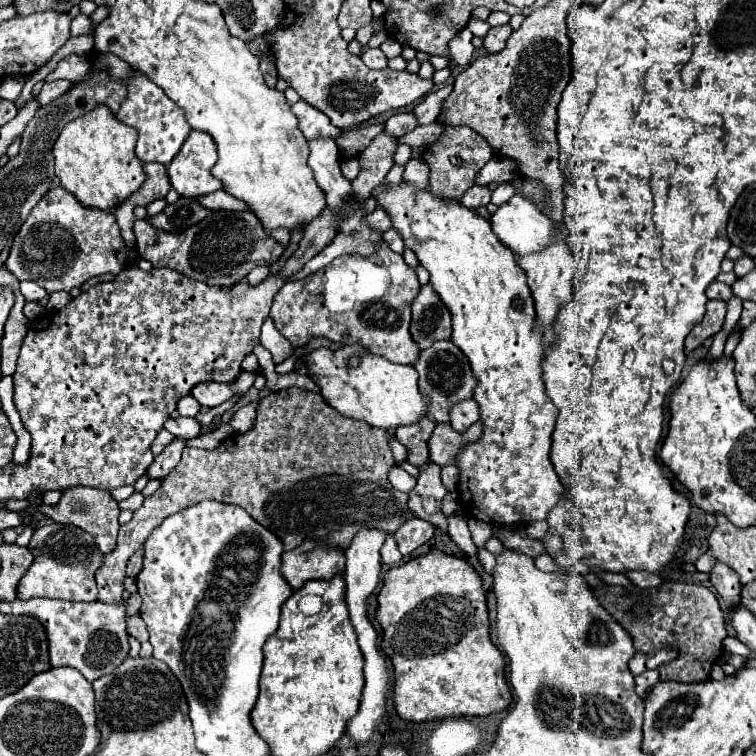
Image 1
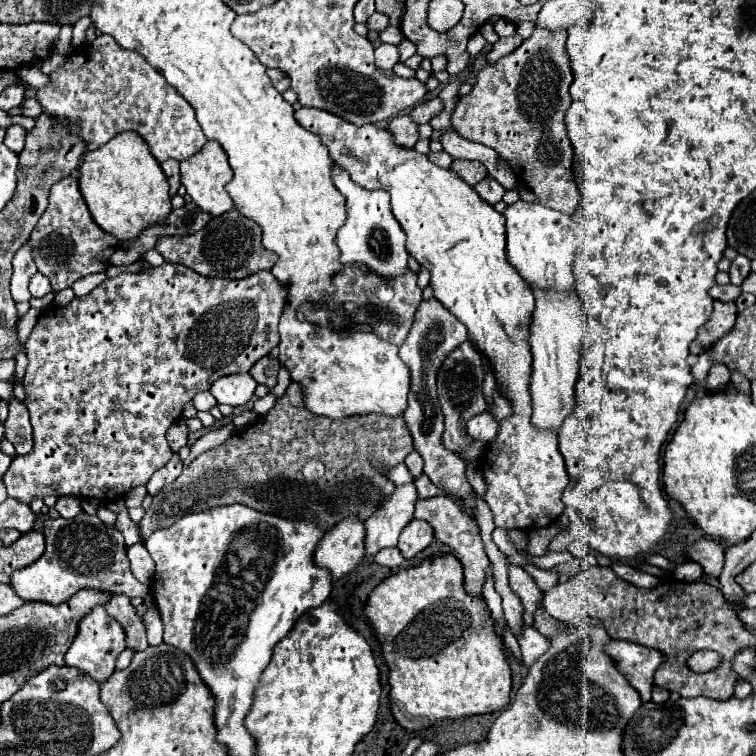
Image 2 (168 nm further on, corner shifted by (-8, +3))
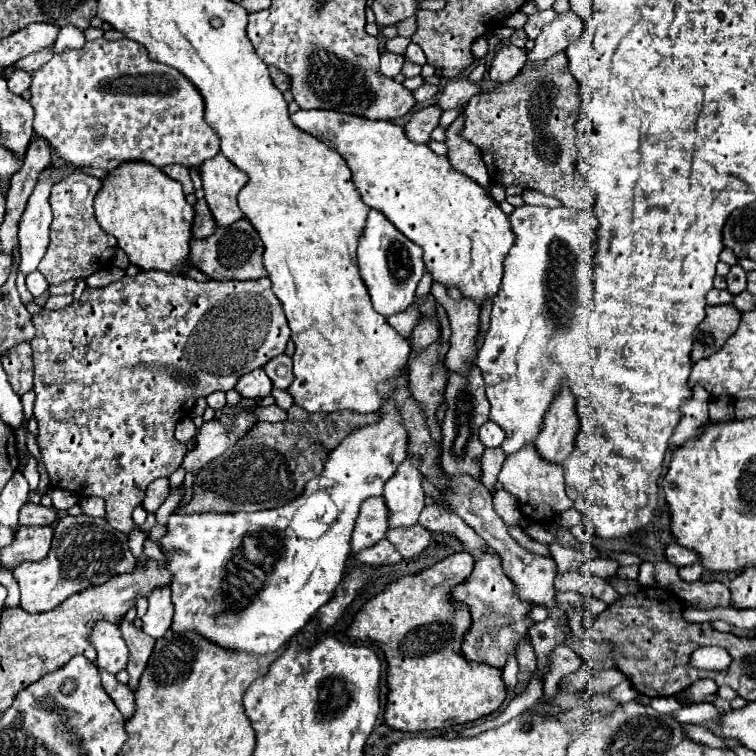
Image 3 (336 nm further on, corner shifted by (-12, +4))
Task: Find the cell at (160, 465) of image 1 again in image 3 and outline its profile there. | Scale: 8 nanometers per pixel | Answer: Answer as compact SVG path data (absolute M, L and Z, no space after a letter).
M168 477L156 479L152 485L148 485L142 507L144 507L146 511L156 513L156 509L158 509L158 507L164 503L164 499L168 497L168 491L170 491L170 479L168 479Z

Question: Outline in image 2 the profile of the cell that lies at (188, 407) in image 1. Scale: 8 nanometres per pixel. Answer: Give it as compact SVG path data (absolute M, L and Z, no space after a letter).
M198 392L196 396L194 396L194 406L196 406L196 410L210 410L210 408L214 408L218 402L216 402L216 398L210 394L210 392Z

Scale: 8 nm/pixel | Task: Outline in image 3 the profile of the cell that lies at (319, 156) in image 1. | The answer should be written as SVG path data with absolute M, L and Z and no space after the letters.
M370 209L366 227L358 237L356 253L358 271L368 289L374 309L384 317L406 311L408 305L414 301L416 285L426 271L420 247L416 247L408 237L404 237L404 233L400 233L392 223L388 223L388 219L378 209Z

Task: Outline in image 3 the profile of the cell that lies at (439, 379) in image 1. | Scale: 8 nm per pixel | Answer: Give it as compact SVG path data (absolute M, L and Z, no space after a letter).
M470 363L470 369L466 375L462 373L450 373L448 385L446 385L446 415L442 423L442 467L450 475L458 473L470 473L476 479L480 477L480 457L484 453L484 445L478 439L478 427L488 421L488 399L484 395L484 379L480 369Z

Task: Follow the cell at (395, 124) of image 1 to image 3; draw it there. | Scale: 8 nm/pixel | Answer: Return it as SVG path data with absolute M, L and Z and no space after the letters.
M468 77L452 79L452 81L444 87L444 91L442 91L436 107L442 109L442 111L450 111L450 109L462 107L462 105L466 105L468 99L470 99L472 95L476 95L476 93L480 93L480 85L474 85Z

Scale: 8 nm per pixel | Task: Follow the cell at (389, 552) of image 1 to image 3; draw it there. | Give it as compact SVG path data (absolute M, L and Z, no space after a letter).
M386 537L380 539L374 547L360 551L356 559L364 565L396 565L398 561L402 561L400 553L396 551L396 547L392 547L392 543L388 543Z

